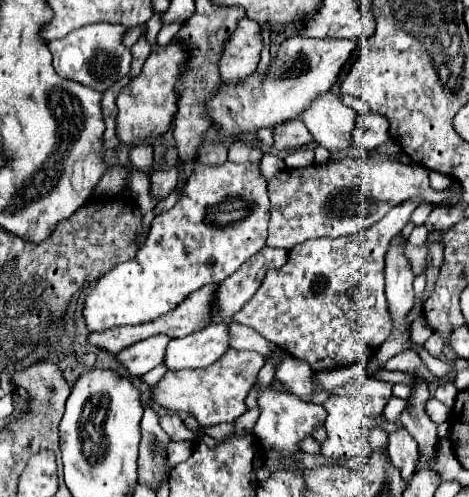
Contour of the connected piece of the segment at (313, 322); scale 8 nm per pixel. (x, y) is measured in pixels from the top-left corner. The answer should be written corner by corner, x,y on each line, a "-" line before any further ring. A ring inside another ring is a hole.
416,202
400,204
392,208
372,228
360,234
342,236
334,240
318,238
294,246
288,254
288,262
280,270
270,270
266,274
258,292
252,296
246,308
238,310
238,314
232,316
232,322
240,322
244,326
254,328
278,348
288,350
292,356
306,360
316,372
348,366
354,362
366,362
370,356
376,354
378,346
392,332
392,316
388,314
388,302
384,296
384,254
392,236
406,226
414,210

